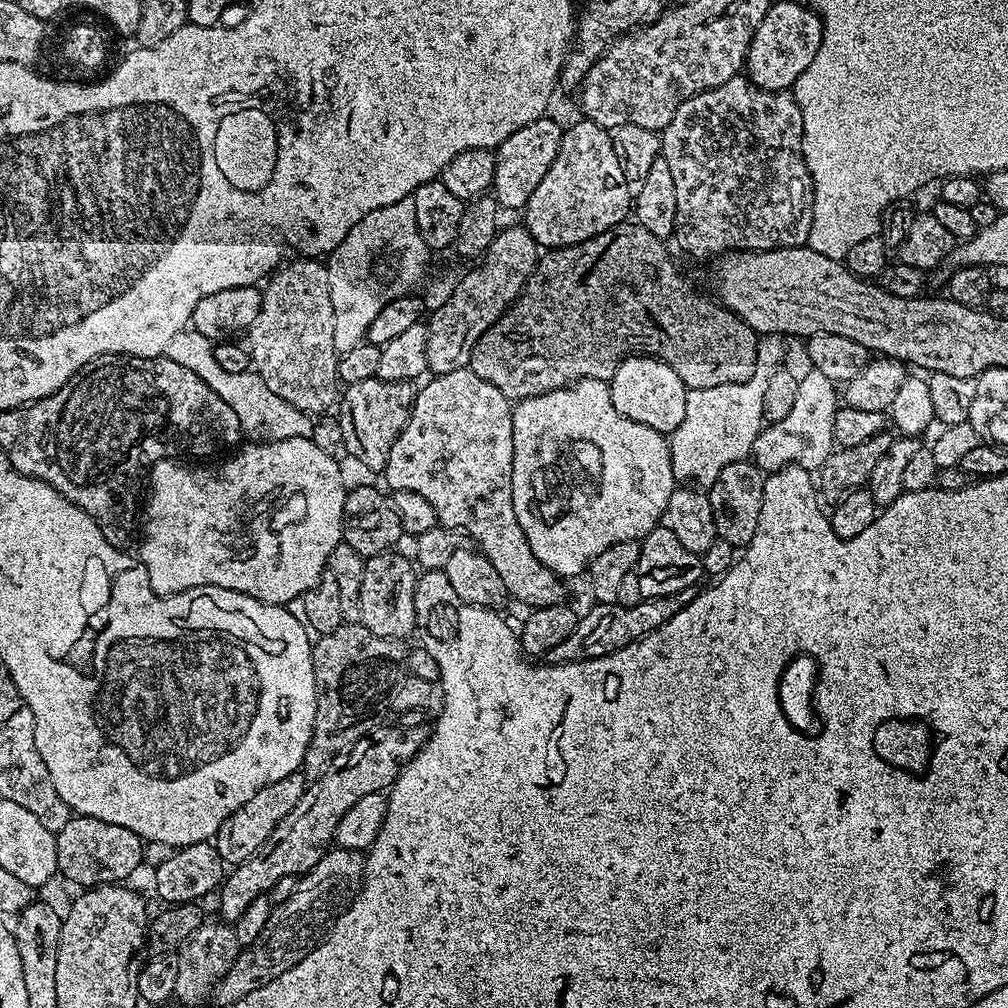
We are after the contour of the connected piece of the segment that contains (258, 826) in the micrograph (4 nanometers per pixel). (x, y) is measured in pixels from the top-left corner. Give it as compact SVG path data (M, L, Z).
M300 774L270 782L226 817L214 837L216 849L225 865L235 866L250 859L266 842L266 838L270 838L274 826L278 826L278 822L282 822L282 818L286 818L294 806L298 806L298 798L302 798L305 787L305 777Z

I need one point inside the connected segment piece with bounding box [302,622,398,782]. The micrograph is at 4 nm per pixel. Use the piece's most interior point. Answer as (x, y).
(353, 672)

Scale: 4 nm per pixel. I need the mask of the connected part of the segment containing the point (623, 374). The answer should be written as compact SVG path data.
M647 354L625 356L618 370L614 370L608 389L614 408L620 414L626 414L626 418L642 422L644 426L650 426L665 434L670 434L678 430L678 426L682 426L682 418L686 415L686 394L689 388L664 360L657 360L656 357Z

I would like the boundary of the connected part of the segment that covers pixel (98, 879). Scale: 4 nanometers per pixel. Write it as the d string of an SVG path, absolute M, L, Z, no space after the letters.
M73 815L72 819L66 822L66 826L62 826L62 830L55 833L55 838L59 875L64 875L76 884L84 884L80 886L120 884L127 881L124 879L135 874L136 867L141 867L144 858L145 841L141 840L138 834L134 834L134 830L126 830L126 826L114 826L114 822L102 822L98 818Z

